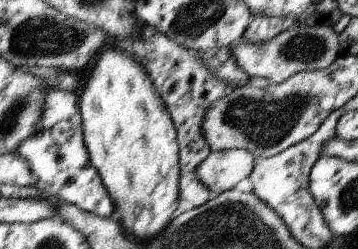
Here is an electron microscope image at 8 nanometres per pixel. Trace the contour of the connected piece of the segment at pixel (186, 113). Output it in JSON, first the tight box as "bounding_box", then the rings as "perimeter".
{"bounding_box":[110,24,233,216],"perimeter":[[[143,24],[143,31],[139,37],[133,37],[133,39],[129,37],[121,39],[121,41],[113,40],[110,43],[117,49],[133,55],[135,61],[143,63],[145,71],[149,73],[149,79],[153,81],[155,91],[163,99],[172,118],[179,145],[178,157],[181,173],[179,202],[175,214],[178,216],[180,213],[208,203],[214,196],[198,181],[197,175],[195,175],[198,164],[205,161],[207,155],[211,153],[210,143],[207,143],[207,139],[203,137],[201,123],[205,119],[205,113],[211,109],[211,105],[215,101],[219,101],[221,97],[225,97],[233,87],[225,81],[213,77],[209,67],[203,63],[203,59],[199,57],[196,50],[180,47],[163,33],[159,33],[155,28],[145,24]]]}

